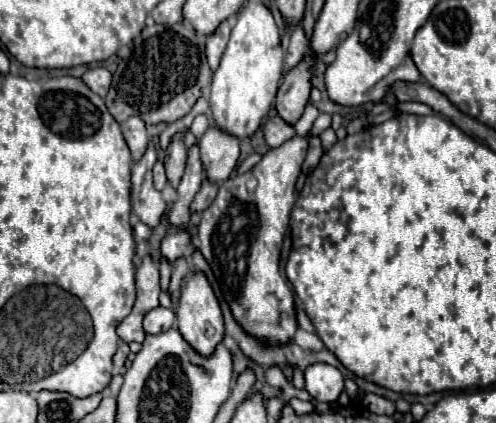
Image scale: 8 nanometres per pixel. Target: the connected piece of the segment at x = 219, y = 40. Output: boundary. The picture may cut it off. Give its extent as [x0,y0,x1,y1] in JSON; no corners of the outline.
[206,20,232,70]

